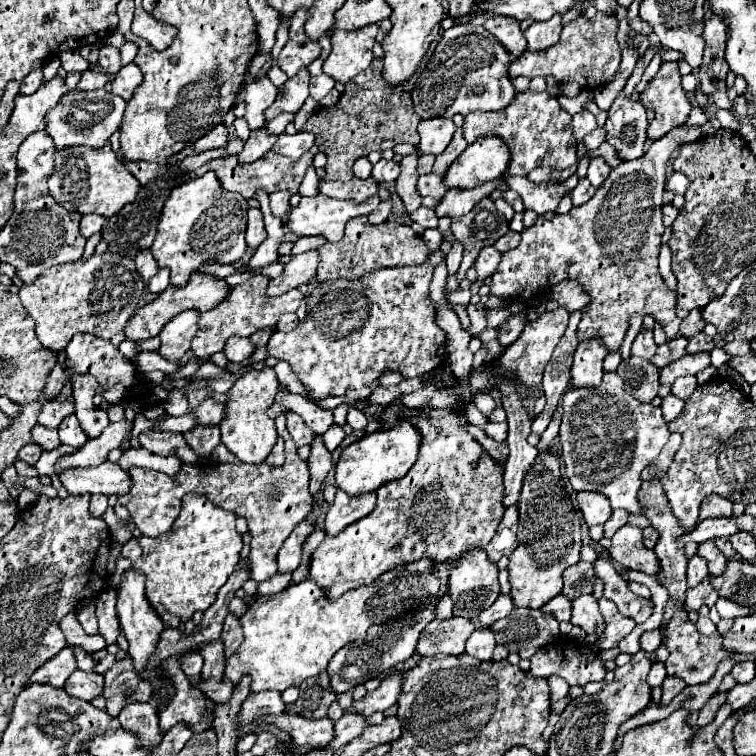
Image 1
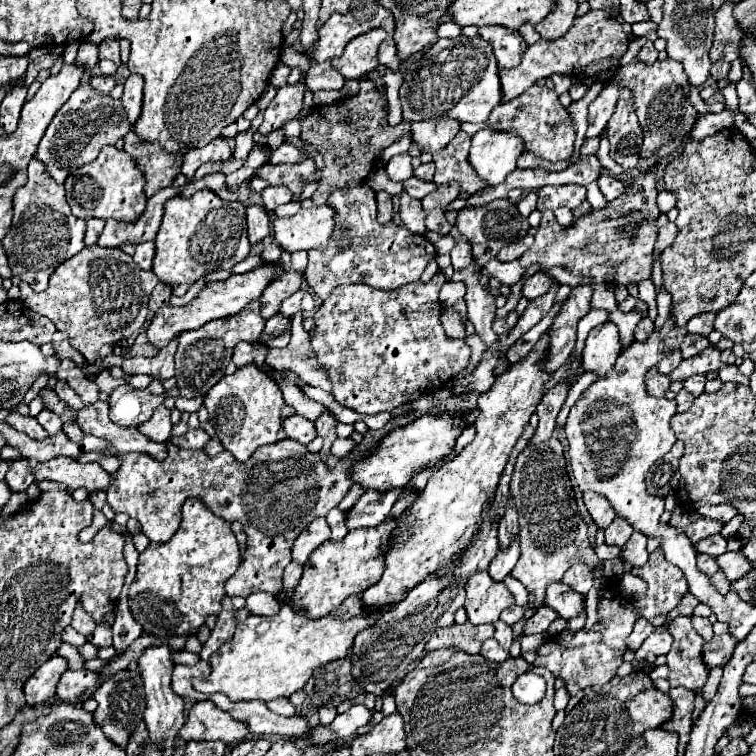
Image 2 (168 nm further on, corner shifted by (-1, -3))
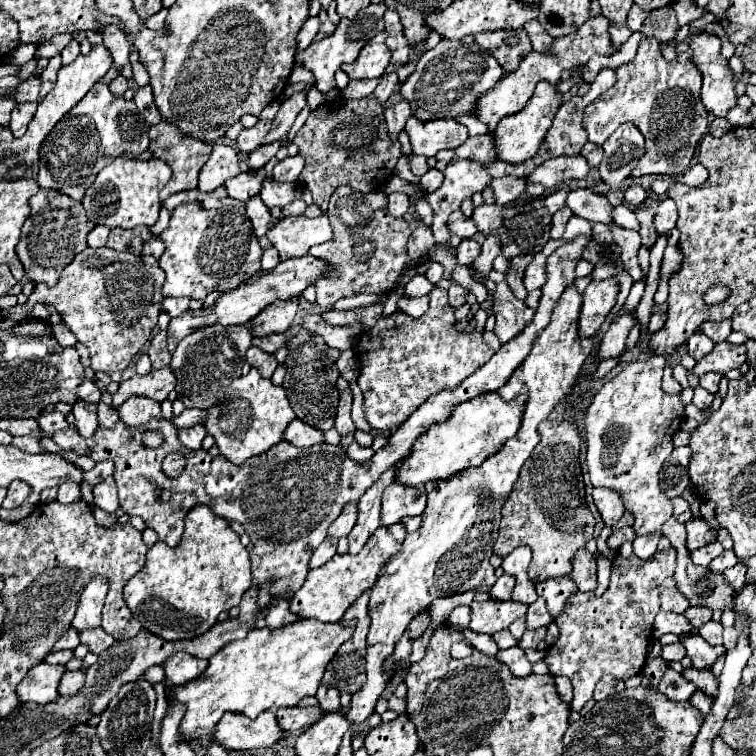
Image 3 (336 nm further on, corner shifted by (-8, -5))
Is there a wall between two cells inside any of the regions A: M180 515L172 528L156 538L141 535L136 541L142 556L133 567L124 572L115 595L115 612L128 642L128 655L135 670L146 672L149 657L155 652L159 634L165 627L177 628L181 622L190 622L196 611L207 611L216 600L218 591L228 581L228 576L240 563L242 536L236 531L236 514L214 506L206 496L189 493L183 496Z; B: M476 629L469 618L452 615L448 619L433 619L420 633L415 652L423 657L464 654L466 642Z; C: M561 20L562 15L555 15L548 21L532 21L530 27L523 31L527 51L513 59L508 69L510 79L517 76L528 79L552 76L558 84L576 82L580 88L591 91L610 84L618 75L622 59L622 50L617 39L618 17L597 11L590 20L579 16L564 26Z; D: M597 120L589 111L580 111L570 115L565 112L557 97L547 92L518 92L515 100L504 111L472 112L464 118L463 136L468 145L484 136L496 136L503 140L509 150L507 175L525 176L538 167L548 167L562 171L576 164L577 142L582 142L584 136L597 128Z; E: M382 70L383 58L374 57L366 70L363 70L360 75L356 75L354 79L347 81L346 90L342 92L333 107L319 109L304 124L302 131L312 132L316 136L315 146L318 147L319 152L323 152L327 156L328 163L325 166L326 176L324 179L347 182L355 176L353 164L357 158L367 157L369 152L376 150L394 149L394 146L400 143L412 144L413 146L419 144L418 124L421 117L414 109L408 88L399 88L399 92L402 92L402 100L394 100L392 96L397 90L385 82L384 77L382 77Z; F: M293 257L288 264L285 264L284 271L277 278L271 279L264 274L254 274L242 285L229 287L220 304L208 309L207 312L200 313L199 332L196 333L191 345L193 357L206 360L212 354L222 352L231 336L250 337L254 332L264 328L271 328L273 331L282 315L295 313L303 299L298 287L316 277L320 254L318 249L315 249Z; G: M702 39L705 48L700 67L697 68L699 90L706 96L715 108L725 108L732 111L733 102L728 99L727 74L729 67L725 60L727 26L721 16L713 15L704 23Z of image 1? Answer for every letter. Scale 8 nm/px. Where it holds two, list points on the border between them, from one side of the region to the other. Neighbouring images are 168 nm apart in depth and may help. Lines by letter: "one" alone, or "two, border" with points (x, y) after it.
A: two, border (132, 567), (143, 575), (145, 598), (165, 626)
B: one
C: two, border (563, 26), (557, 41), (553, 45), (545, 50), (527, 51)
D: two, border (572, 115), (570, 121), (571, 134), (577, 141)
E: one
F: two, border (271, 279), (266, 288), (269, 294), (278, 295), (288, 289), (297, 288)
G: one

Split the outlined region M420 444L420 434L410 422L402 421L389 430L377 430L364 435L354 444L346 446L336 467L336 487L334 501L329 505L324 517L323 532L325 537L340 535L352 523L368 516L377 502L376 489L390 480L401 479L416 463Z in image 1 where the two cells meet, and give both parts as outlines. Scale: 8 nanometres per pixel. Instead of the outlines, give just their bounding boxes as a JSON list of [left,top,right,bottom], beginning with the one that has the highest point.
[[336,421,420,496],[324,490,376,537]]

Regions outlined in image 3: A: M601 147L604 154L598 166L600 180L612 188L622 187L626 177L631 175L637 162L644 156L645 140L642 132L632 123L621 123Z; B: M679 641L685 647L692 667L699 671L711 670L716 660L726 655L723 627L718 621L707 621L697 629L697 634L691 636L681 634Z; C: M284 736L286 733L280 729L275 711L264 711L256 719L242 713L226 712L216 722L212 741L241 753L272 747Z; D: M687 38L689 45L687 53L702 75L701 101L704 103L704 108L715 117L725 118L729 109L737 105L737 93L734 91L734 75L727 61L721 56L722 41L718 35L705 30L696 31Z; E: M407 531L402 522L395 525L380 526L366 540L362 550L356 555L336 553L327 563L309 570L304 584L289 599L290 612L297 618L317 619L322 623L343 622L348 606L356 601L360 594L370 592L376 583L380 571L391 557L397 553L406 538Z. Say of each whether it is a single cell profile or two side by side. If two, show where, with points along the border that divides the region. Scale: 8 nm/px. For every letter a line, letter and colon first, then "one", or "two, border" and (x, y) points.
A: one
B: two, border (697, 634), (711, 644), (722, 644)
C: one
D: one
E: one

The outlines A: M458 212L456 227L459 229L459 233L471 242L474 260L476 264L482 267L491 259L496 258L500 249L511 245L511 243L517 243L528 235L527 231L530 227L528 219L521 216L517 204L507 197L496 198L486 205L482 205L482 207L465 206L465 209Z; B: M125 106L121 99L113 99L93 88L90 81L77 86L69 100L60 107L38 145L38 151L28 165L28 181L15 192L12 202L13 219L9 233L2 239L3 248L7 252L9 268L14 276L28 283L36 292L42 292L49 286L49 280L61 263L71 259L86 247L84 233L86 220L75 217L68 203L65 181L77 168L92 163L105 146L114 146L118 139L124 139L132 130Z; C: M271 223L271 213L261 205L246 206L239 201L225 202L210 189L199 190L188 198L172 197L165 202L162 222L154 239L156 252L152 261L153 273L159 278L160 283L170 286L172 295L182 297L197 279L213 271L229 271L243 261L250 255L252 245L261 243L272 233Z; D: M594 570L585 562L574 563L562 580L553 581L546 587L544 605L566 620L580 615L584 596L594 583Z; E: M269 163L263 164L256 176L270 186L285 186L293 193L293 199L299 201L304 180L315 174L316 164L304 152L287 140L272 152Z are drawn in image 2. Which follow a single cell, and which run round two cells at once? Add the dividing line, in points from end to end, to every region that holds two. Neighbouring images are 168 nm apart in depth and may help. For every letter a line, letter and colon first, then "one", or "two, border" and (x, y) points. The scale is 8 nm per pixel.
A: one
B: two, border (34, 158), (58, 184), (63, 185)
C: two, border (246, 206), (244, 208), (245, 221), (247, 237), (251, 246)
D: two, border (561, 580), (572, 590), (583, 596)
E: two, border (304, 158), (296, 163), (269, 163)

